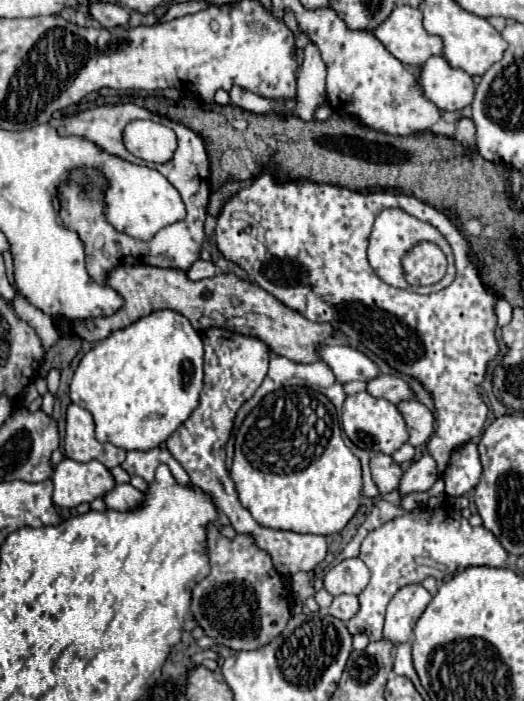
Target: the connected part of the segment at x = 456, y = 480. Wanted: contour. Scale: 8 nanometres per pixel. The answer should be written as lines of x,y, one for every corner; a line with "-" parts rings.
468,442
452,452
448,468
444,472
446,494
448,496
462,496
474,490
482,476
482,464
478,458
478,446

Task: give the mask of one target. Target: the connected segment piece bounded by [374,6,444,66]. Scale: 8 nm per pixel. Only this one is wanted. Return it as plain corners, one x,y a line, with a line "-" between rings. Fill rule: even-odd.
410,6
396,8
390,18
374,30
374,36
402,64
422,66
430,56
440,56
444,50
442,38
430,36
422,26
422,12

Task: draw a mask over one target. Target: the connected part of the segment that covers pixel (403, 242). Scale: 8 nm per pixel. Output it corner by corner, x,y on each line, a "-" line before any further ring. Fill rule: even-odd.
388,208
384,212
378,214
376,222
374,222
374,228
372,228
372,234
370,234
370,240
368,240
368,262
372,266
372,270
376,272
376,276
380,280
384,280
386,284
390,286
396,286
396,288
402,288
402,290
408,290
408,292
416,292
416,294
430,294
430,292
438,292
442,288
446,288
454,276
456,276
456,268
454,268
454,256
452,256
452,250
450,250
450,244
446,242
446,238
434,228
430,226
428,222
422,222
414,216
408,216
404,210
400,208
-
418,242
434,242
436,246
440,246
440,250
446,254
448,258
448,272
446,276
438,282
438,284
432,284
432,286
410,286
406,280
404,280
404,274
402,274
402,266
400,266
400,258
404,256
404,252
408,252
414,244

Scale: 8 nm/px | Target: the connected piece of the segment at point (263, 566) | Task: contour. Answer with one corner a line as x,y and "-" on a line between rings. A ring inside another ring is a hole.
214,524
206,526
206,552
210,560
210,574
200,580
192,590
192,618
204,630
208,638
216,642
216,646
228,646
236,652
248,652
264,648
272,638
280,636
284,626
290,620
290,590
284,586
282,574
278,574
278,592
276,592
276,568
272,566
272,558
268,552
260,550
250,534
236,534
234,540
220,534

